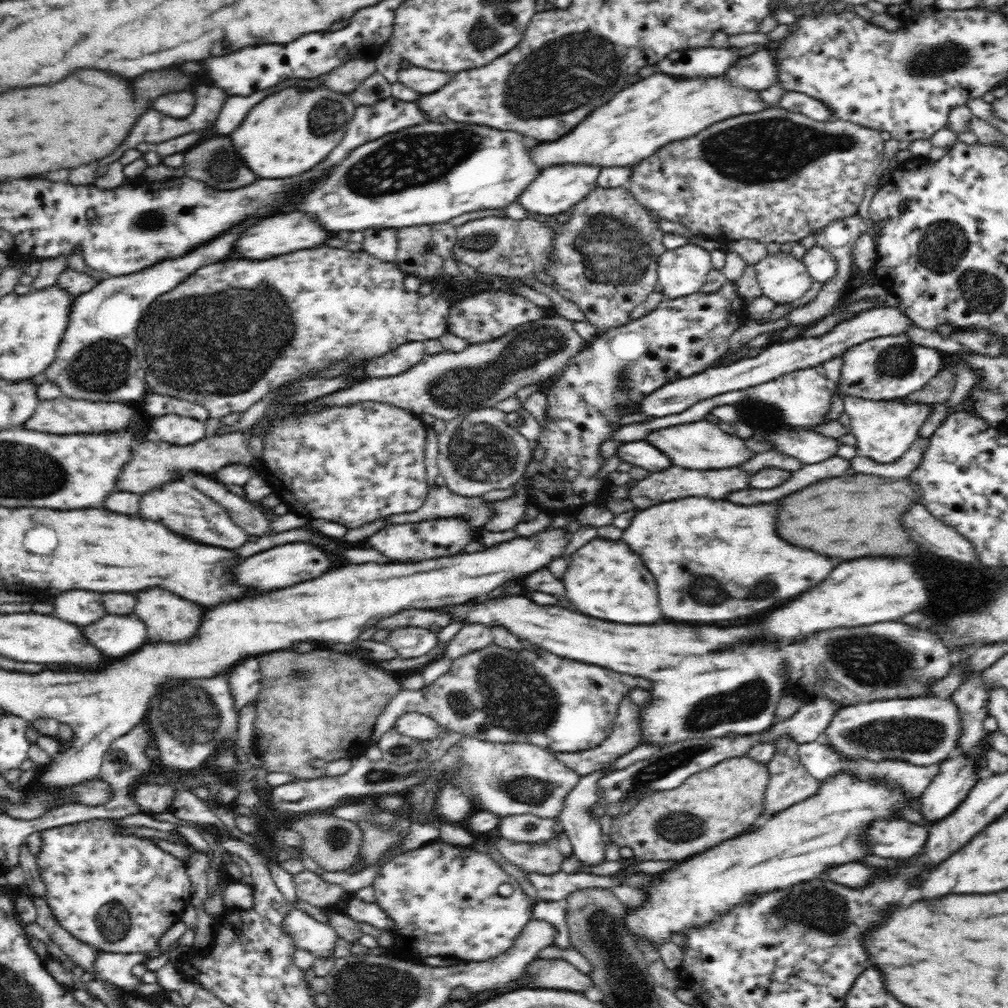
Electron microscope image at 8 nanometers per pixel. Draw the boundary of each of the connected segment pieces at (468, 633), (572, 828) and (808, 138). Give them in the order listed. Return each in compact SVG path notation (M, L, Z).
M476 622L466 623L466 626L452 638L452 642L446 648L446 657L459 658L480 649L494 645L494 634L491 628Z
M602 769L590 775L582 776L580 782L567 794L564 810L560 813L558 818L559 828L567 832L569 839L571 840L573 852L584 865L590 867L595 867L608 861L604 854L607 840L605 840L600 833L600 823L594 821L594 819L590 817L588 808L590 808L592 804L596 804L596 800L598 800L596 792L600 778L607 776L613 771L614 770L612 769Z
M768 108L762 114L742 114L738 118L728 118L724 122L716 122L714 126L702 130L698 134L669 142L667 146L652 154L652 157L634 165L634 174L630 178L628 188L636 200L646 206L648 211L658 215L661 219L680 223L692 234L700 237L713 238L715 241L727 243L729 241L758 241L768 245L771 242L791 243L801 237L814 234L815 231L828 226L830 222L857 214L860 202L866 196L865 187L868 182L874 182L878 176L876 171L884 160L884 140L879 130L866 128L854 122L835 118L833 121L817 121L802 114L792 114L782 108Z

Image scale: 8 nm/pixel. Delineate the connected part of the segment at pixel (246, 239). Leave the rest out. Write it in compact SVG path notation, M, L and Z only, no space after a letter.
M292 212L292 214L284 214L284 216L266 218L258 226L246 230L246 236L242 236L236 242L236 252L240 254L240 258L264 260L264 258L280 256L282 252L296 252L296 250L304 250L304 248L316 248L316 246L324 244L330 236L332 236L330 232L320 228L316 218L312 218L308 214L302 214L302 212Z

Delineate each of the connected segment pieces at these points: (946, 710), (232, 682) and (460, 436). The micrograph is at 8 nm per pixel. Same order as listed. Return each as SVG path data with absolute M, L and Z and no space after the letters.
M952 698L878 700L836 710L824 732L826 745L849 762L908 762L913 766L939 766L954 756L963 735L963 718Z
M247 657L240 660L229 670L229 685L236 701L238 712L256 700L262 690L262 674L260 674L259 661L256 657Z
M496 407L461 412L455 419L446 422L446 429L437 435L437 440L439 475L445 478L448 489L461 497L482 497L491 490L514 487L532 460L530 452L533 443L516 429L512 429L507 414Z

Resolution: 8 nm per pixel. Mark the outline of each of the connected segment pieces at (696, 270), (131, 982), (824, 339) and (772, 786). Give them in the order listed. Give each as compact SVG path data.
M685 244L678 248L666 249L659 256L657 267L657 291L665 294L668 299L677 299L694 293L699 293L706 283L707 274L714 269L712 266L711 251L697 244Z
M136 952L128 954L100 953L97 956L95 970L101 978L114 986L119 986L127 994L138 994L138 988L144 984L142 978L136 977L132 973L132 968L136 964L154 965L158 963L153 954L147 952Z
M894 307L868 309L848 320L840 320L830 332L826 332L822 336L794 338L794 340L788 340L784 343L769 344L755 357L747 356L737 362L721 367L711 366L700 374L661 386L652 394L645 396L635 406L622 406L622 408L616 406L614 411L616 411L616 415L620 416L642 414L650 418L680 414L680 412L684 412L684 410L701 400L712 398L725 392L764 384L764 382L770 382L770 380L774 380L774 378L778 378L783 374L788 374L793 370L818 367L826 360L832 360L837 356L842 357L849 348L857 344L862 344L867 340L872 340L872 338L902 335L904 330L908 330L910 326L913 326L912 321L902 311L898 311Z
M778 739L775 742L775 747L775 757L772 758L770 764L767 764L770 776L765 792L764 816L772 816L776 812L782 812L792 804L814 796L820 788L820 781L810 775L800 763L797 753L798 743L792 739Z

